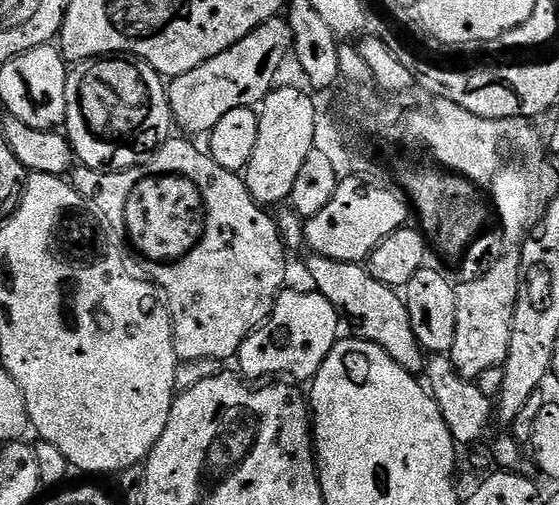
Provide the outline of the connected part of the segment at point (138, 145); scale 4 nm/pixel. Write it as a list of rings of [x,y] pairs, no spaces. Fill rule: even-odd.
[[[109,55],[81,61],[68,74],[66,83],[66,136],[72,144],[75,160],[83,168],[116,173],[119,169],[132,169],[159,149],[173,136],[174,122],[165,78],[142,57]]]

